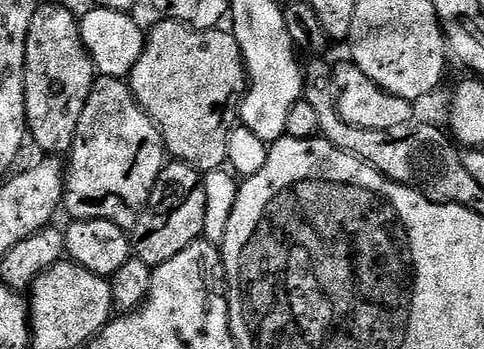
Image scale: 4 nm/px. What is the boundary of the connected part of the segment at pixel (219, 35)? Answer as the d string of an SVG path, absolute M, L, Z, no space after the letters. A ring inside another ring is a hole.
M175 19L160 21L153 31L147 32L144 52L134 65L130 86L140 108L156 122L167 154L173 160L189 163L201 173L218 170L228 163L228 106L246 87L243 54L231 30L197 31Z

